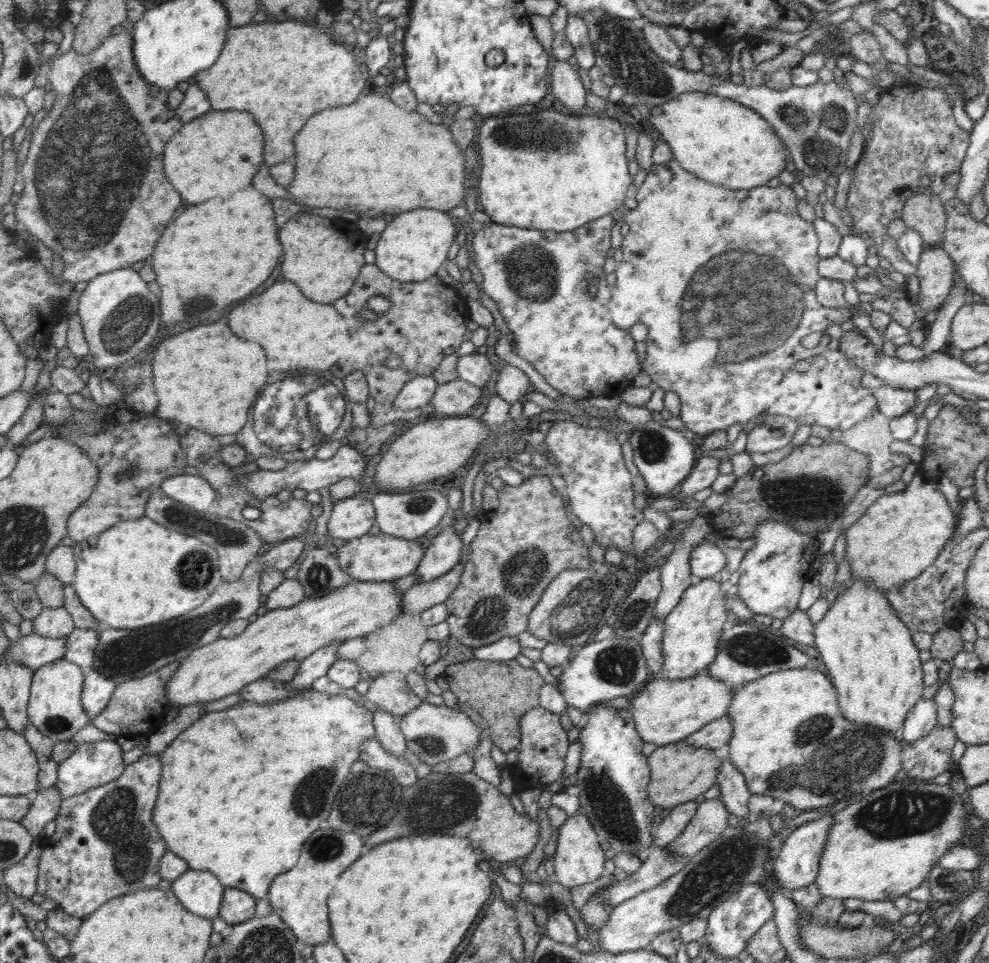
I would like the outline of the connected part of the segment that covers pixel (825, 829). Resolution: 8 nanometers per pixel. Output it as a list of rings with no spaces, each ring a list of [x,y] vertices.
[[[833,814],[822,816],[817,820],[804,823],[795,829],[788,830],[782,848],[775,861],[771,862],[772,870],[776,873],[776,879],[782,883],[785,891],[789,893],[804,886],[809,887],[818,876],[818,864],[826,838],[830,834]]]

